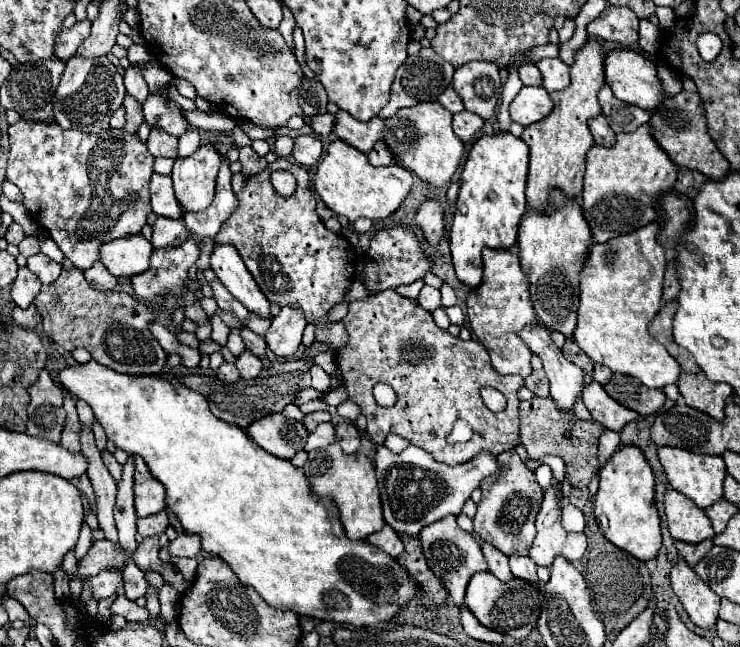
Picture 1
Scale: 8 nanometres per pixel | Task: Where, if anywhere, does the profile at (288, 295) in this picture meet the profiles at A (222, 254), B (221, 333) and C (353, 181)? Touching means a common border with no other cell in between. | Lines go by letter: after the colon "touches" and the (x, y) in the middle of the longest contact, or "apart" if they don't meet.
A: touches (247, 268)
B: apart
C: touches (313, 190)

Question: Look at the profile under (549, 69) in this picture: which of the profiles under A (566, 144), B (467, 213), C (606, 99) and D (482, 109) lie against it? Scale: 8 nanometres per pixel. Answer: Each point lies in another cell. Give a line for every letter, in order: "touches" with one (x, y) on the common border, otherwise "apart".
A: touches (567, 85)
B: apart
C: apart
D: apart

